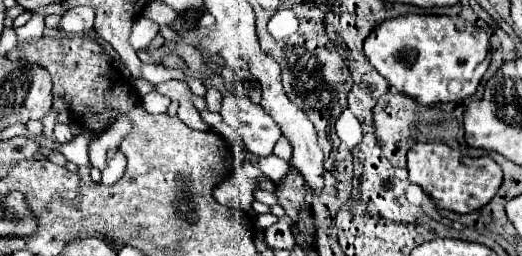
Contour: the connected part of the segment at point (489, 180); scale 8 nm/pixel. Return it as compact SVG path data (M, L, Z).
M417 143L407 153L409 181L419 185L439 209L455 213L473 213L485 207L501 187L501 167L491 157L465 157L443 143Z

